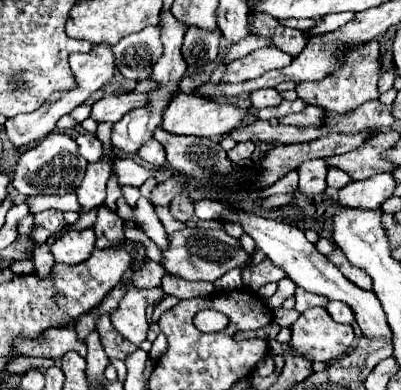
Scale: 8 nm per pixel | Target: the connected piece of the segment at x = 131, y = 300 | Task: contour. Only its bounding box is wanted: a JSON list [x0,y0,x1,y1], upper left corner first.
[112,286,164,346]

